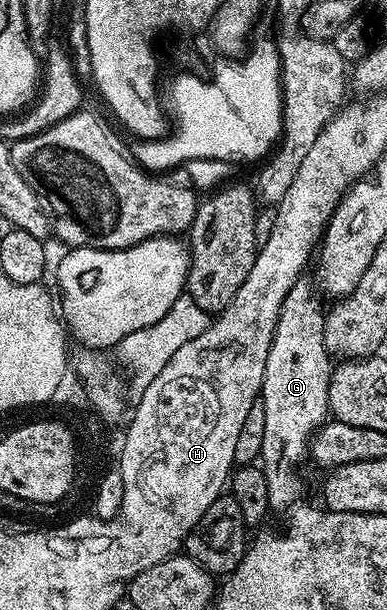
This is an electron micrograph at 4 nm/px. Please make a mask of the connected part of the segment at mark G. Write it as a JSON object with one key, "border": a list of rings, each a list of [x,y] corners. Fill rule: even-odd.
{"border":[[[297,281],[287,299],[283,299],[271,351],[267,351],[267,367],[263,367],[259,404],[263,407],[266,427],[263,427],[259,465],[265,470],[267,499],[273,511],[292,510],[302,500],[305,485],[301,482],[301,464],[309,457],[313,434],[330,416],[329,384],[335,365],[323,339],[326,310],[321,309],[323,297],[318,286],[308,285],[307,281]]]}

